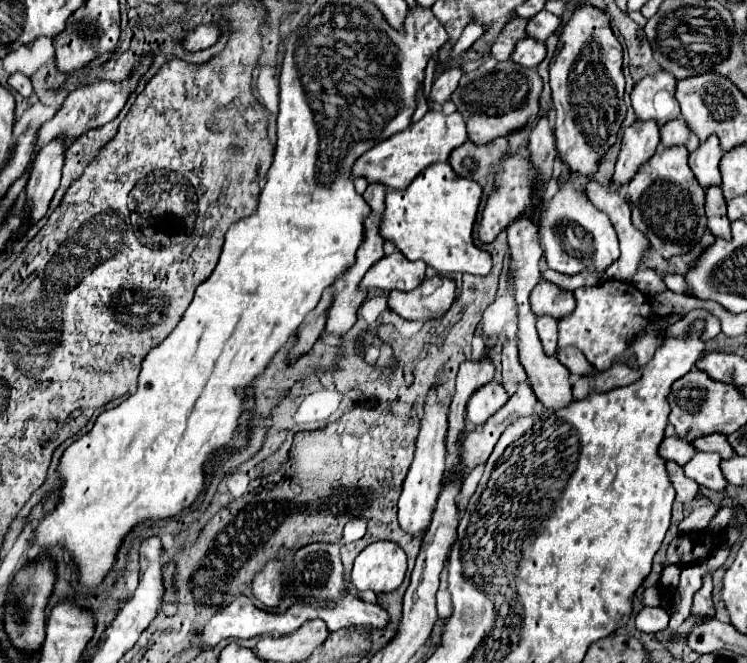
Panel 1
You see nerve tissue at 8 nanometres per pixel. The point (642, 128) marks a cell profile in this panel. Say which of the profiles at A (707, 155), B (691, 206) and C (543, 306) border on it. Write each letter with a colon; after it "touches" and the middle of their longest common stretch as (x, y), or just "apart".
A: apart
B: touches (642, 165)
C: apart

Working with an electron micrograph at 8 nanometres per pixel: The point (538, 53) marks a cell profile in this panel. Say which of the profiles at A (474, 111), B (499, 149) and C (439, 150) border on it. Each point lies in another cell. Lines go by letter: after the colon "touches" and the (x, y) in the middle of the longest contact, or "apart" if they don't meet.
A: touches (522, 64)
B: apart
C: apart

